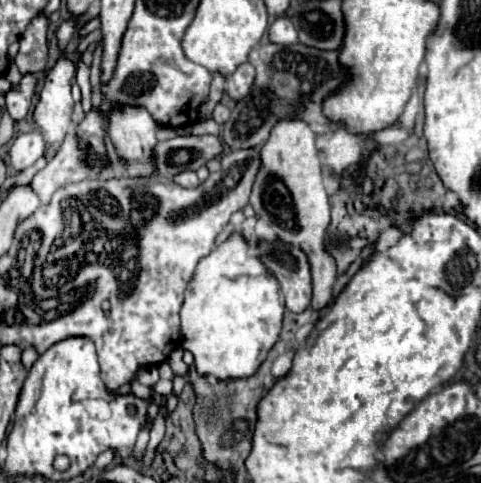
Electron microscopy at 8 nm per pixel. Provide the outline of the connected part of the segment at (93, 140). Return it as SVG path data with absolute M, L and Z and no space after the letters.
M93 109L91 113L85 115L85 119L75 127L75 133L79 135L81 141L89 143L95 151L105 155L105 145L103 145L105 131L103 131L103 121L101 121L97 109Z

